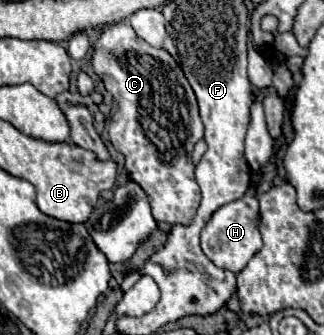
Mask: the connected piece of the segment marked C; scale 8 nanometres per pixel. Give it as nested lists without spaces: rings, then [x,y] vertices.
[[[113,23],[103,29],[103,33],[97,39],[97,45],[93,45],[91,51],[91,65],[99,79],[103,81],[105,89],[119,103],[119,109],[111,115],[109,121],[109,139],[113,147],[125,155],[125,171],[129,179],[139,183],[143,191],[149,195],[153,215],[157,217],[157,221],[165,221],[169,225],[189,223],[201,199],[201,191],[195,181],[195,165],[191,161],[191,153],[193,145],[199,139],[203,139],[203,123],[199,117],[195,93],[189,81],[185,79],[181,67],[165,49],[155,49],[141,37],[137,37],[133,27],[127,23]]]

